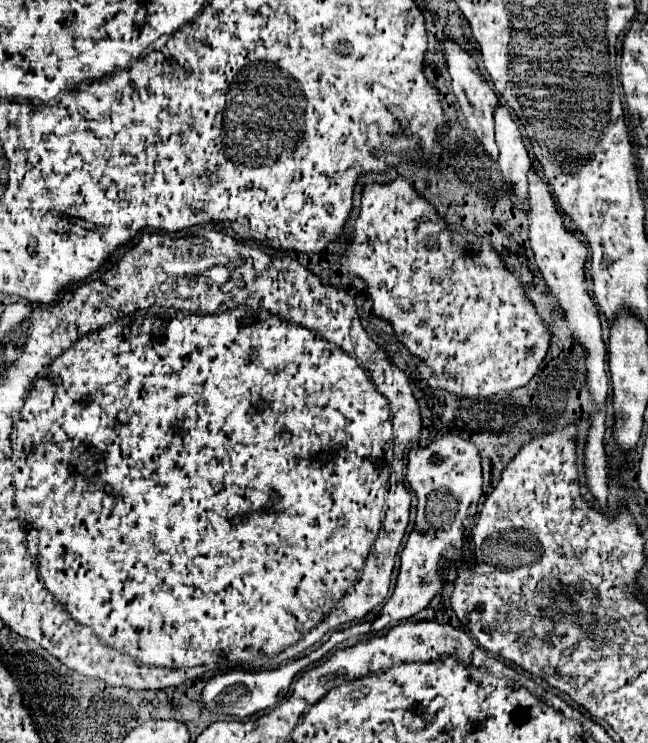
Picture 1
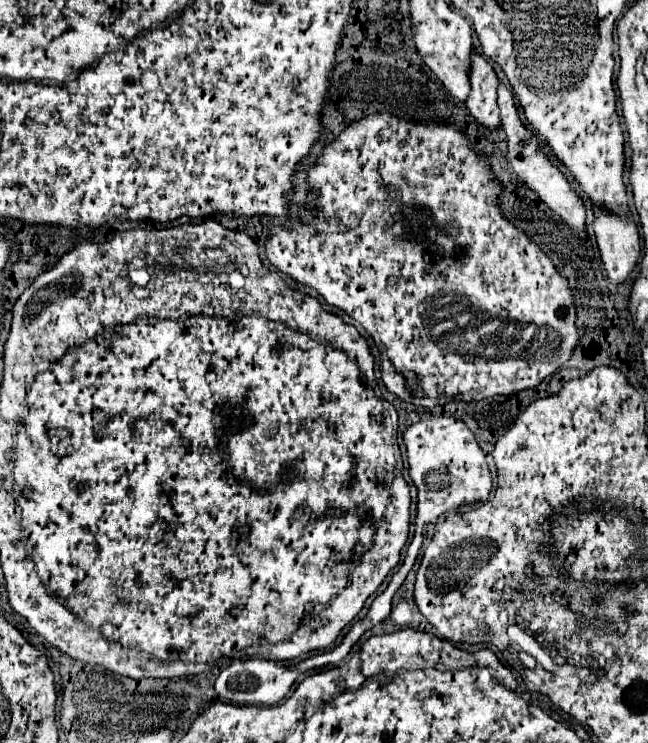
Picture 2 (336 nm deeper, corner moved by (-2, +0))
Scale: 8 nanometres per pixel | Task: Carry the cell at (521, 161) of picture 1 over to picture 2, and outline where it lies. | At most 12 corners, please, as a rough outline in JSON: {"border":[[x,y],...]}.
{"border":[[476,50],[470,54],[466,108],[496,130],[496,72]]}

